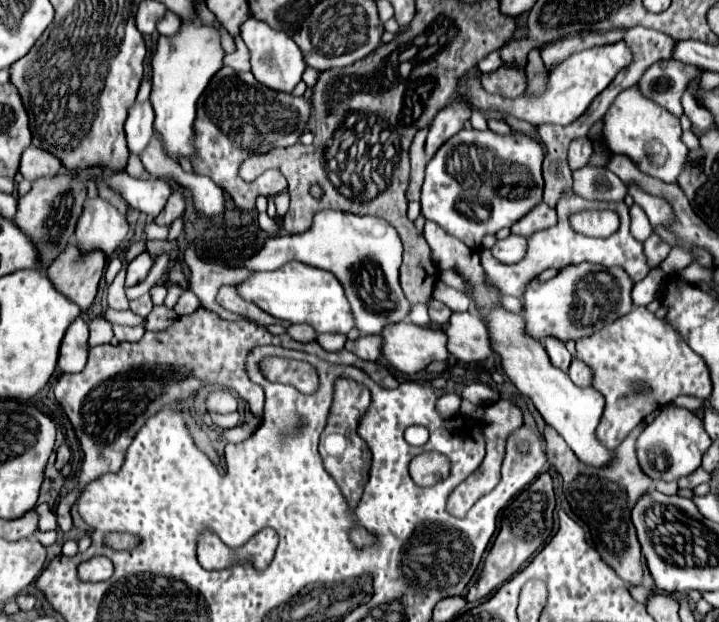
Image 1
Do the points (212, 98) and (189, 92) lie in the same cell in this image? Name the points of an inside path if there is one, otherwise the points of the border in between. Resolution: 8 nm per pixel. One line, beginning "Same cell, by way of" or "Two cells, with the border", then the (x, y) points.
Two cells, with the border (188, 160), (194, 155), (193, 123), (196, 117), (197, 101), (205, 92), (209, 81), (215, 76), (215, 73), (224, 66)

